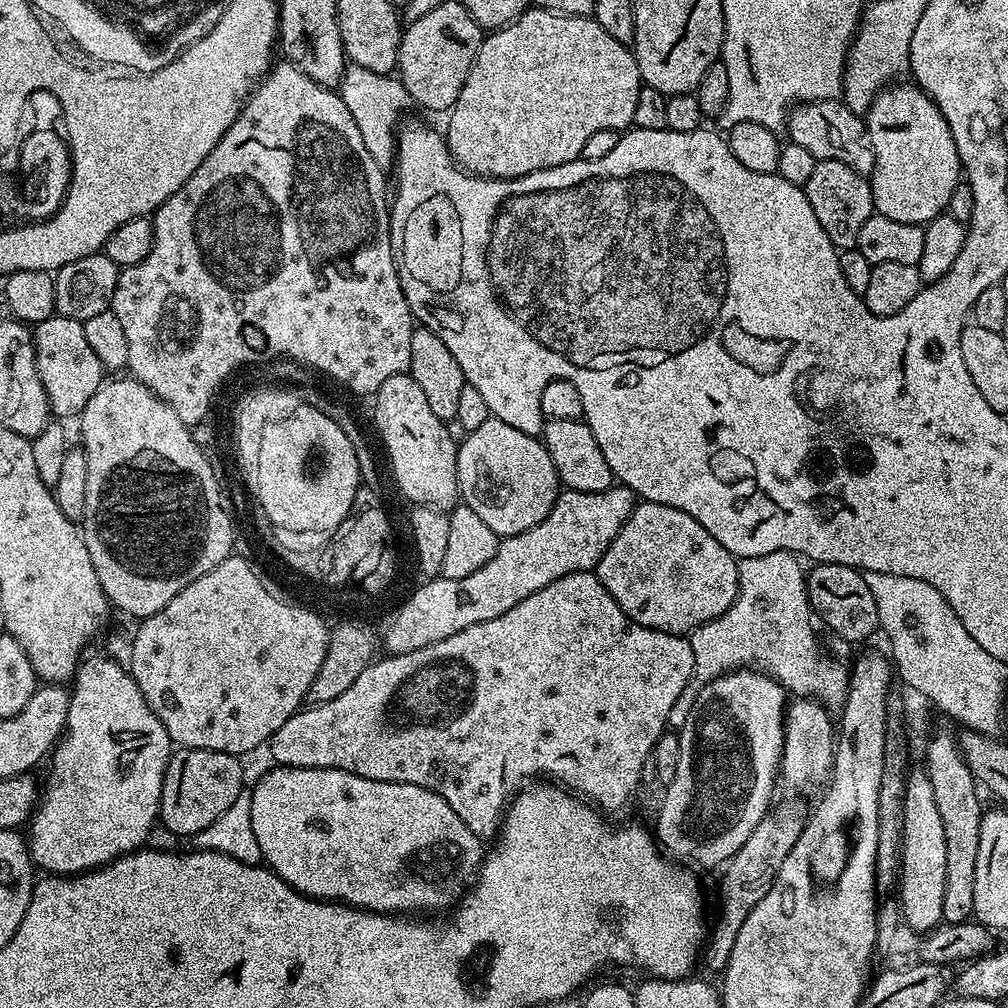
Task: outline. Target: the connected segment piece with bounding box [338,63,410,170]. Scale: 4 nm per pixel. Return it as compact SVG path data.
M349 63L344 69L338 91L350 114L354 114L354 122L358 122L358 130L362 134L362 142L366 142L366 150L370 150L370 158L374 158L380 168L391 169L396 158L400 115L404 107L410 104L404 83L395 75L374 74L374 70L365 70L363 66Z

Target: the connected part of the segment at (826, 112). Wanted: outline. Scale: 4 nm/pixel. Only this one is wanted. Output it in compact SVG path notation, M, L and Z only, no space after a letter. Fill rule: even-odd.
M817 100L811 104L793 107L789 112L786 134L791 143L805 147L818 162L821 160L842 162L860 175L867 176L871 175L876 163L863 117L851 112L840 100Z

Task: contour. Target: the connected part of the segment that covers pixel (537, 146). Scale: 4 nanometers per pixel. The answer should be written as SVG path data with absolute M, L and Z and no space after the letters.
M529 7L528 11L505 24L503 28L489 31L480 41L480 49L470 66L470 74L466 74L466 82L462 86L462 94L458 94L458 102L447 113L448 132L446 139L453 161L464 171L473 176L486 176L490 180L513 180L526 174L534 174L538 170L550 170L554 166L562 166L571 160L581 159L582 146L590 139L590 134L598 134L598 130L614 130L619 133L632 124L634 109L638 103L638 94L642 87L638 62L633 49L627 44L618 42L598 26L591 16L564 16L561 12L551 12L545 8Z

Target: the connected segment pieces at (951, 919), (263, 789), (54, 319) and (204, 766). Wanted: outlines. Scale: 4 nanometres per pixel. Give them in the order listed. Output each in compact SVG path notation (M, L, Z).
M933 731L928 737L926 771L934 786L934 799L946 826L946 898L942 902L943 923L957 924L972 916L974 906L974 870L978 867L978 842L984 812L980 796L976 793L978 782L972 777L960 752L960 742L948 732Z
M272 766L272 769L250 788L252 797L250 798L250 826L254 826L254 838L258 838L258 850L260 851L263 863L271 868L273 872L278 874L278 878L282 878L293 890L301 892L304 896L308 896L312 900L330 900L341 904L348 904L352 908L363 908L366 912L382 912L385 914L436 914L439 908L451 909L459 904L461 896L468 891L473 883L474 877L477 875L478 869L486 855L486 848L481 837L474 834L474 830L470 830L470 826L466 826L466 822L462 822L462 818L458 818L458 814L454 814L454 810L450 807L450 802L446 802L446 798L442 798L438 794L434 794L430 790L426 790L422 786L414 786L413 784L399 784L398 782L382 782L381 780L371 780L370 778L362 778L353 772L346 770L338 770L337 768L286 768L283 766Z
M54 315L35 325L32 332L32 345L36 348L36 369L42 382L48 407L60 416L79 417L80 411L94 398L100 385L105 383L106 370L98 362L98 354L86 342L83 323L74 318Z
M177 747L168 760L162 782L159 823L165 824L174 835L188 836L188 838L194 838L202 830L206 830L206 826L210 826L210 822L214 822L214 818L219 818L234 803L234 798L238 798L238 794L245 791L244 768L240 763L241 761L237 757L218 750Z

